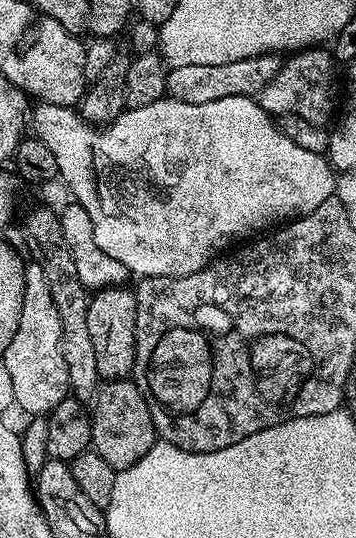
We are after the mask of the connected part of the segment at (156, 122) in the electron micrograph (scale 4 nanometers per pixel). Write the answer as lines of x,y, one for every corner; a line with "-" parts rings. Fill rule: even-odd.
248,95
223,97
221,101
208,101
208,105
188,105
179,99
163,97
144,108
127,109
111,123
99,126
97,129
74,107
39,102
32,111
32,135
33,138
44,141
44,145
48,145
52,153
56,153
56,165
61,182
64,181
70,186
70,191
74,194
71,196
80,205
84,205
88,217
92,217
96,245
100,245
100,249
104,249
108,257
116,257
116,261
120,261
120,265
124,265
134,277
147,275
180,277
196,273
214,262
231,245
249,240
259,233
269,232
287,221
300,219
303,215
312,213
312,209
324,205
324,201
332,198
336,191
336,171
328,162
327,156
317,155
308,149
300,149
300,145
296,145
292,137
282,132
281,126
275,122
270,112
265,111
258,104
257,98

